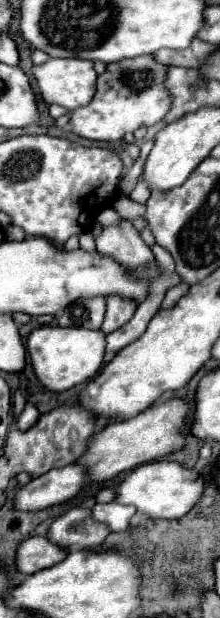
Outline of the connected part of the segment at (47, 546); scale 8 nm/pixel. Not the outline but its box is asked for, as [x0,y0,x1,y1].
[16,536,68,574]

